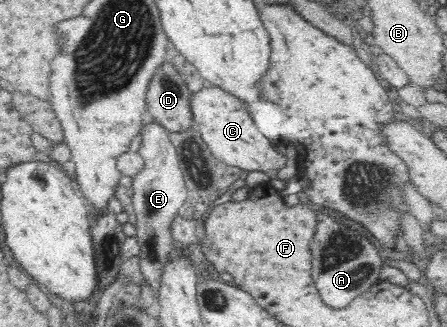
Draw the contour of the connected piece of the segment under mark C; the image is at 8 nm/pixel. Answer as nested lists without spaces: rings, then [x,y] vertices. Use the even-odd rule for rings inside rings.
[[[206,85],[194,94],[191,94],[190,108],[193,114],[195,128],[200,131],[203,141],[212,154],[228,167],[235,166],[243,171],[278,171],[284,168],[286,156],[280,154],[270,146],[270,142],[254,124],[247,108],[219,87]]]

